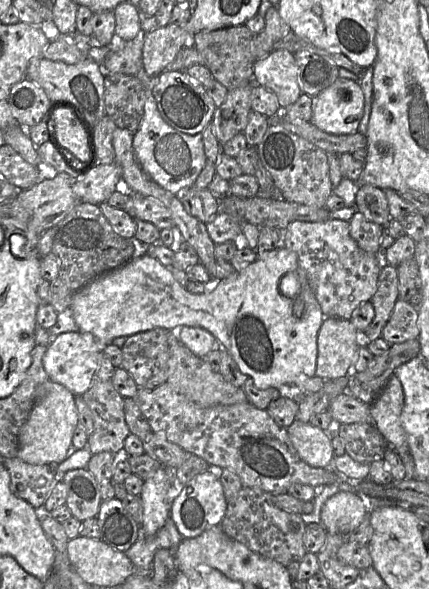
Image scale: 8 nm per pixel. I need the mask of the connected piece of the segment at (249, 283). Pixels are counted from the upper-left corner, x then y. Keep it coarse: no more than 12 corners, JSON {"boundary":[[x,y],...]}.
{"boundary":[[283,247],[193,294],[148,254],[74,292],[102,345],[205,329],[257,388],[316,376],[325,319]]}

